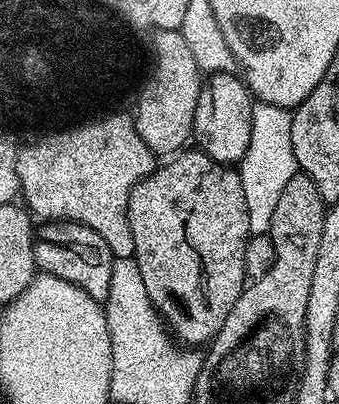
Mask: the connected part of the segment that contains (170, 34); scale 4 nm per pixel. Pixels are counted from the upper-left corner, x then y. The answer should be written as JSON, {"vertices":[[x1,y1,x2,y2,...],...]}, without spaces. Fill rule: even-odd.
{"vertices":[[156,30,155,64,147,79,147,91,140,90,134,104,135,128,154,151,156,156,171,157,188,146,187,138,192,138,197,113,197,97,201,93,205,79,199,70,189,44,185,42,182,30],[187,143,187,144,186,144]]}

